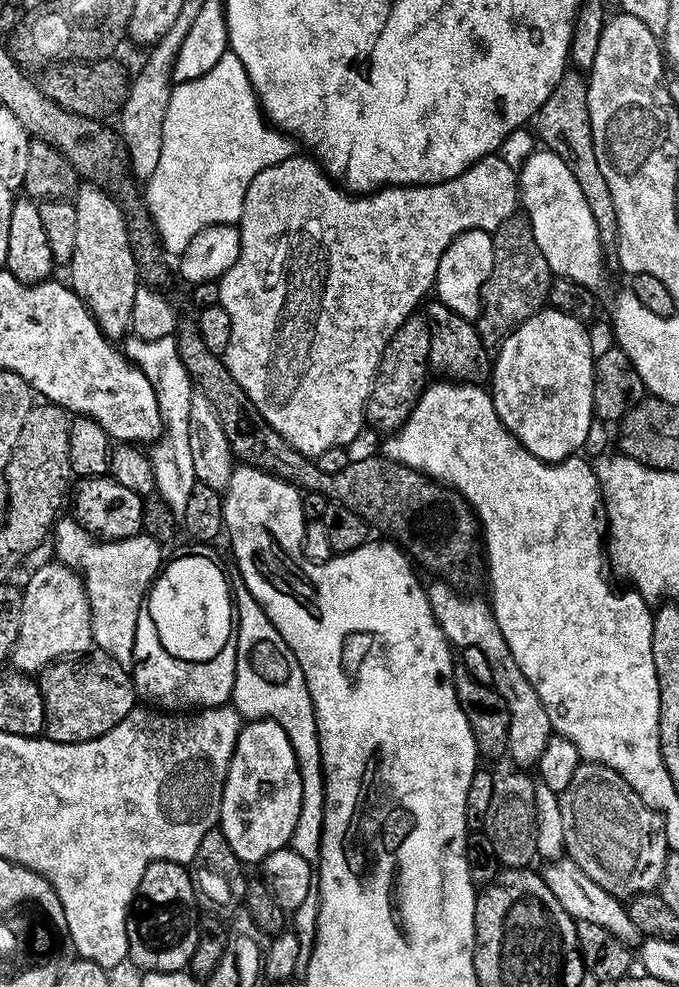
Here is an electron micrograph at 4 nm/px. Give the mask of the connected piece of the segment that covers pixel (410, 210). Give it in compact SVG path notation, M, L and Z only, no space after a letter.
M297 154L291 160L258 174L246 194L244 213L238 225L242 238L242 254L234 270L230 270L219 281L219 307L224 308L226 314L230 314L232 323L230 346L226 353L230 374L238 382L238 386L246 390L250 402L254 402L262 418L266 418L270 427L282 434L282 438L286 438L286 442L302 455L315 458L326 454L326 450L331 448L352 446L359 438L360 431L366 427L367 406L379 374L383 352L403 323L419 309L416 307L425 303L424 295L435 289L438 266L446 250L450 250L454 241L467 232L495 234L515 217L512 216L515 212L518 212L518 172L517 169L506 166L506 162L496 154L487 156L479 164L473 164L467 172L445 184L389 186L371 194L349 194L315 159L307 160L303 154Z

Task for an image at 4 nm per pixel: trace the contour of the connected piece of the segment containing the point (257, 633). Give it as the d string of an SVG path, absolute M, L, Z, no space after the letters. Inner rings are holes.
M259 606L241 607L238 612L236 629L236 685L232 691L231 703L245 721L273 720L286 730L296 751L302 774L302 818L294 830L290 845L292 851L302 854L302 858L317 865L322 850L324 833L324 763L320 749L320 735L316 721L316 707L306 686L306 674L298 666L298 658L286 646L282 634L270 622L270 618Z

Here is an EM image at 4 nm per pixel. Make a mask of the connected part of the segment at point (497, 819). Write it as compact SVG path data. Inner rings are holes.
M504 758L492 768L494 778L494 797L490 802L490 813L486 814L484 831L498 853L501 865L505 869L531 869L538 860L537 820L536 820L536 784L528 777L529 773L515 760Z

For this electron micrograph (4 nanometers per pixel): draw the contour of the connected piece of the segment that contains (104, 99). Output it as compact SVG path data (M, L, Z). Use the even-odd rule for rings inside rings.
M56 62L38 77L38 87L50 102L62 106L62 110L89 118L105 118L110 112L119 113L128 97L129 77L120 73L116 62Z

